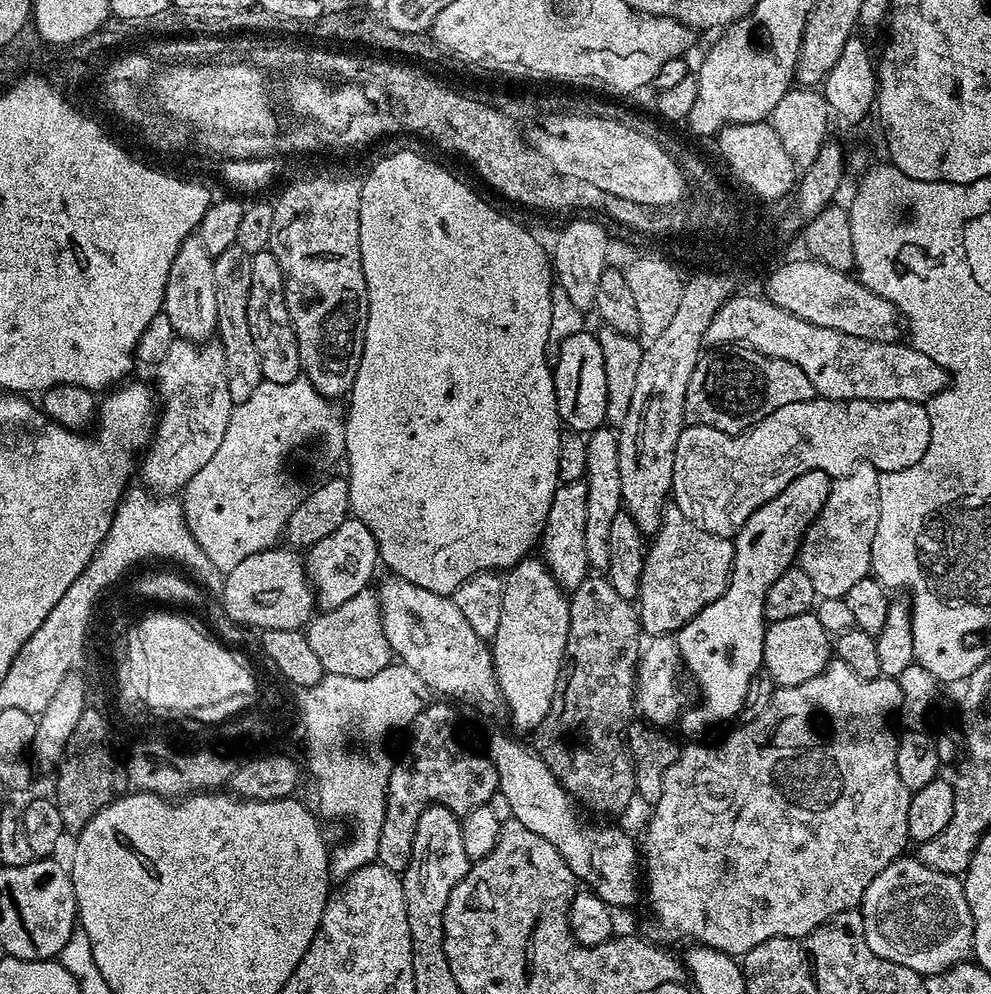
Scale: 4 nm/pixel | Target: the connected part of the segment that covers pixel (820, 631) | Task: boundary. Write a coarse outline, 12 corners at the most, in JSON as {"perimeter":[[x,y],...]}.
{"perimeter":[[814,612],[769,623],[764,670],[793,688],[824,672],[832,640]]}

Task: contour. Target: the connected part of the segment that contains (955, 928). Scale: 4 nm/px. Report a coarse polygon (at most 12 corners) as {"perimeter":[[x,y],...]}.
{"perimeter":[[905,854],[858,911],[866,946],[925,978],[967,961],[960,876]]}

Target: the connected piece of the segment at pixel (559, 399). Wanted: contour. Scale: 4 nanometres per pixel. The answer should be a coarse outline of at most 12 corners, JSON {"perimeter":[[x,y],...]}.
{"perimeter":[[588,330],[557,345],[561,423],[587,434],[606,414],[602,348]]}

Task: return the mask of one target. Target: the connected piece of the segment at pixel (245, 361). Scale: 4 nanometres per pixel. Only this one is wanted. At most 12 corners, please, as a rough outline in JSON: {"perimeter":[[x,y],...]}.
{"perimeter":[[250,253],[214,257],[218,342],[233,405],[265,380],[250,338]]}

